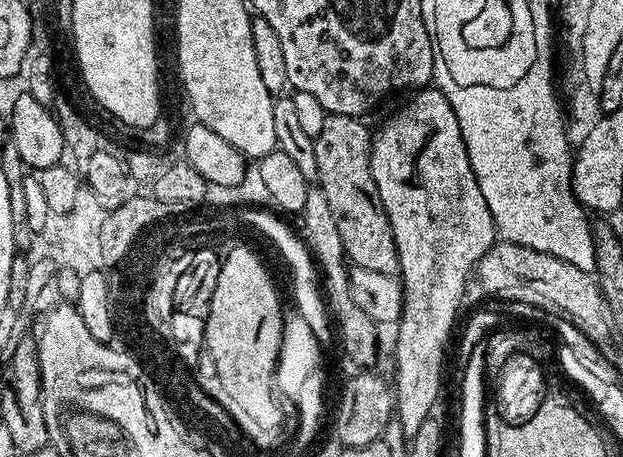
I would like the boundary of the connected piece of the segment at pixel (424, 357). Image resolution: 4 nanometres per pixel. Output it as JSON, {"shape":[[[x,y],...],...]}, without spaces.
{"shape":[[[421,88],[411,95],[412,98],[384,127],[375,131],[372,139],[372,171],[374,182],[378,184],[378,196],[382,196],[382,204],[386,208],[386,216],[390,220],[390,228],[394,232],[394,244],[398,248],[400,261],[399,279],[404,284],[404,310],[396,330],[396,382],[394,378],[394,412],[398,417],[404,433],[408,436],[416,435],[418,428],[427,418],[433,417],[436,401],[440,398],[440,381],[444,378],[444,353],[448,350],[448,341],[452,338],[452,329],[456,326],[456,313],[460,310],[460,301],[464,298],[464,289],[468,286],[468,277],[473,277],[479,267],[482,256],[497,241],[498,231],[496,221],[492,218],[490,208],[486,204],[486,196],[482,196],[482,188],[478,188],[478,180],[474,176],[474,168],[470,164],[470,156],[466,150],[466,140],[463,139],[462,128],[458,124],[458,116],[454,108],[450,108],[450,100],[435,88]]]}

